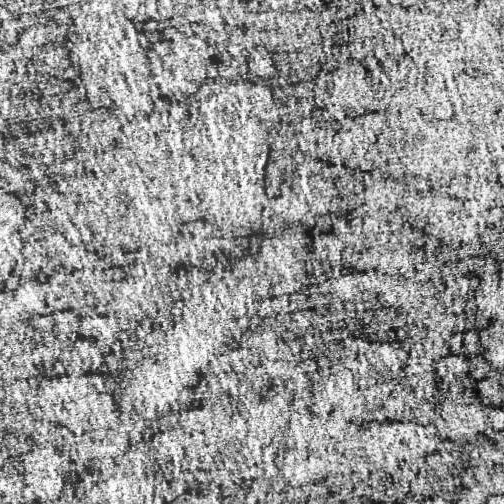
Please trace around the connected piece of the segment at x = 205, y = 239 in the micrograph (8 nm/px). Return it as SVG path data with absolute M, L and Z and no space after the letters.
M185 222L177 236L179 260L197 268L211 270L217 262L217 252L221 250L221 238L213 234L207 222Z

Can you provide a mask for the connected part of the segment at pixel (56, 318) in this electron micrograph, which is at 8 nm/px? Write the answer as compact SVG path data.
M59 310L59 312L51 312L51 320L53 320L53 336L61 342L63 348L71 346L81 334L79 334L79 326L81 326L81 318L77 314L73 314L71 310Z

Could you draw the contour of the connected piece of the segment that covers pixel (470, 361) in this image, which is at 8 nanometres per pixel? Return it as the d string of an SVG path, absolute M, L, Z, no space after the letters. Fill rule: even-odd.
M477 354L477 356L473 356L473 358L467 358L465 362L467 362L469 374L471 374L475 380L491 374L491 366L485 362L485 358L483 358L481 354Z

